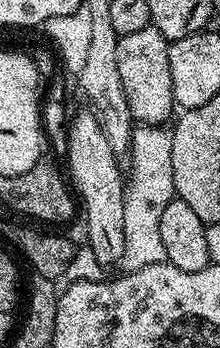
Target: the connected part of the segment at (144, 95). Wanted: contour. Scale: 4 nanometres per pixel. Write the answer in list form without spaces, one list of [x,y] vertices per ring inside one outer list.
[[[152,24],[134,35],[119,38],[117,43],[117,63],[119,78],[125,88],[126,103],[132,112],[133,122],[141,125],[163,126],[173,116],[170,62],[168,47],[170,42]]]

